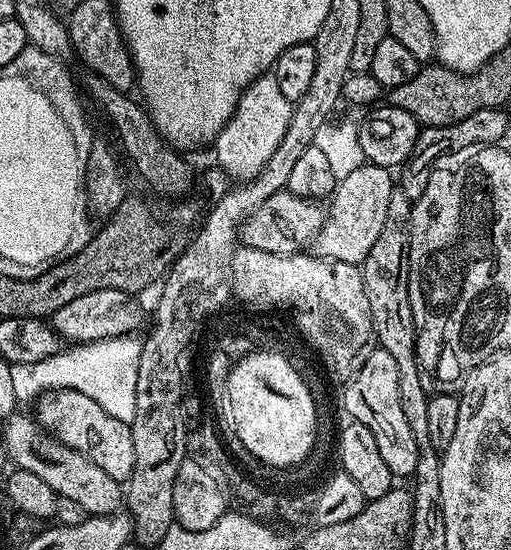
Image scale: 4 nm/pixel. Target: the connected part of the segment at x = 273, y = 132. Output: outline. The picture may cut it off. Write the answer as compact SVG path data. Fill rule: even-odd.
M266 72L249 84L241 94L237 109L219 132L215 143L217 149L216 165L234 183L250 182L267 164L267 160L279 148L279 140L291 124L293 103L279 92L279 84L272 72Z

